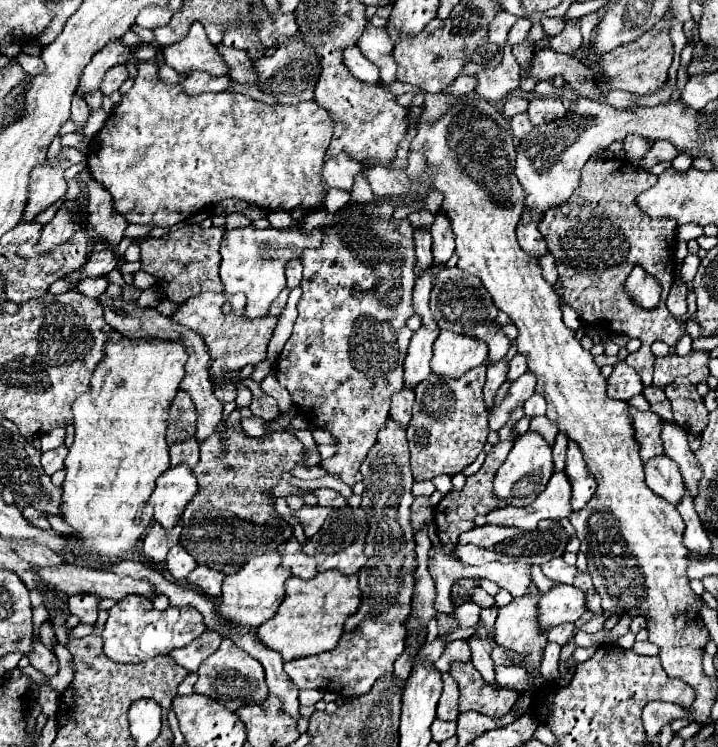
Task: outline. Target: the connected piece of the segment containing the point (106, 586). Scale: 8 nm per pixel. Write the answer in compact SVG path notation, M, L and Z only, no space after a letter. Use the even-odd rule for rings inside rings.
M62 563L60 567L44 567L44 569L34 567L34 573L38 573L50 587L54 587L66 595L92 593L98 597L112 597L116 601L130 593L146 595L148 599L154 597L148 581L136 581L136 579L128 579L128 577L120 579L118 575L114 575L110 571L82 569L78 565Z

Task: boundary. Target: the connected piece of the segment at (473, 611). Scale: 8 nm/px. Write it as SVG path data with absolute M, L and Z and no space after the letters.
M464 603L456 609L456 617L460 621L460 627L474 627L474 623L478 623L480 619L480 607L476 603Z

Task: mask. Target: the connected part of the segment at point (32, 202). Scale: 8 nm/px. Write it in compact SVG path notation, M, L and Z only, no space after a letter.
M62 147L58 159L54 159L54 161L46 159L38 167L34 167L34 171L30 175L30 199L28 199L26 211L22 215L22 223L32 221L38 213L42 213L54 201L64 197L64 193L68 189L64 171L82 161L86 161L86 157L78 149Z

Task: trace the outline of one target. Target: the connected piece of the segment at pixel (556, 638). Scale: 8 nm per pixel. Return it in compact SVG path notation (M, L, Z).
M564 623L564 625L558 625L558 627L552 627L548 631L548 641L554 641L558 645L566 645L574 639L574 625L572 623Z

